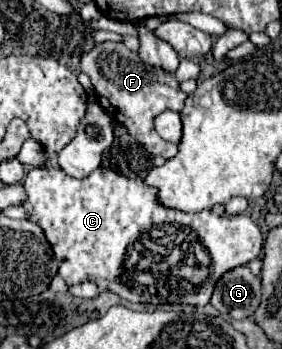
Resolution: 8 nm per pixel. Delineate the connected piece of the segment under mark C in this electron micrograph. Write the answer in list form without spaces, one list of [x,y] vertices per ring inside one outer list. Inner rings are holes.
[[[59,167],[31,169],[23,185],[27,191],[23,207],[27,209],[29,219],[45,231],[55,261],[59,263],[59,275],[69,287],[93,281],[101,289],[109,289],[131,303],[155,307],[165,303],[205,307],[213,295],[215,283],[219,283],[227,271],[249,265],[263,249],[261,229],[249,215],[215,215],[211,209],[183,213],[179,209],[163,207],[155,195],[155,187],[147,187],[143,179],[127,179],[105,167],[99,167],[85,179],[73,179]],[[181,243],[189,243],[189,255],[179,263],[171,253],[175,247],[181,247]]]

